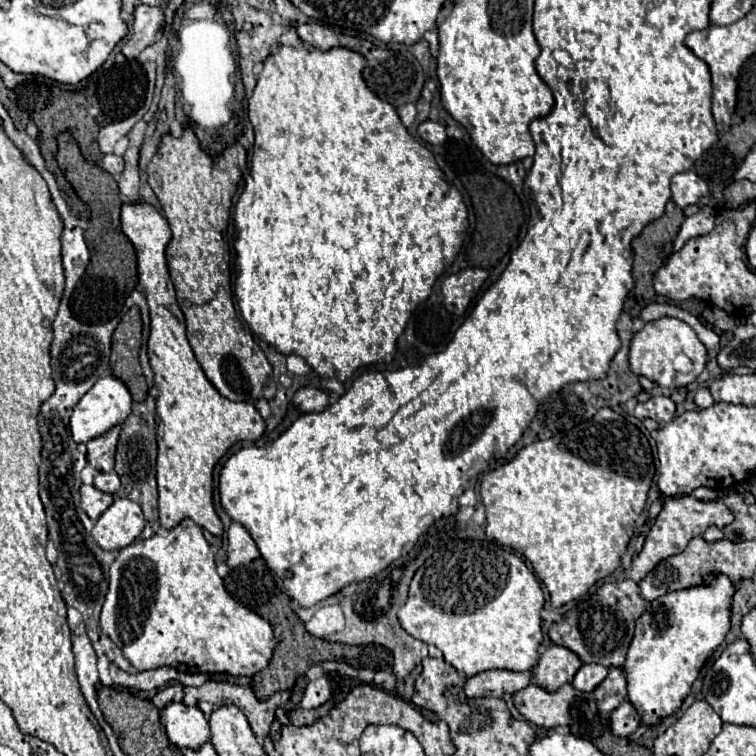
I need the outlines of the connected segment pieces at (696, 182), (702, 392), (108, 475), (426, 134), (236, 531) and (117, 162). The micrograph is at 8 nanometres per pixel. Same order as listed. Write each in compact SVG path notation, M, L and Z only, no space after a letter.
M693 170L687 172L679 172L671 178L671 194L673 194L673 202L681 208L689 206L689 204L697 204L701 196L705 196L709 192L707 182Z
M699 388L697 394L695 394L695 404L697 404L699 408L711 408L711 406L715 404L715 400L713 400L713 396L709 394L707 388Z
M99 472L95 476L93 484L95 484L95 488L99 488L103 492L109 492L109 494L115 494L119 490L119 486L121 486L119 476L115 472Z
M425 120L419 124L419 136L429 144L443 144L447 140L445 126L441 126L433 120Z
M233 522L231 528L227 530L227 538L229 538L229 550L227 550L229 560L227 560L227 564L231 568L251 564L255 558L259 558L257 544L251 538L251 534L247 532L247 528L243 528L243 524Z
M105 154L103 156L103 168L109 172L109 174L121 174L123 172L123 158L117 156L117 154Z

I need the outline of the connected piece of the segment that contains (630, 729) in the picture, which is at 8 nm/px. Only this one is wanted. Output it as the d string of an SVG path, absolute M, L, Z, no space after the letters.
M625 700L613 714L611 714L611 732L615 736L631 736L641 726L641 716L635 706Z

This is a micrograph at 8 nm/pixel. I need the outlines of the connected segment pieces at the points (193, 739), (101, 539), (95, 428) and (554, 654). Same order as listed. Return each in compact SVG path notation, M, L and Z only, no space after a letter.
M179 702L179 704L167 704L161 710L161 724L165 726L169 742L175 744L175 746L179 746L179 748L193 748L195 750L195 748L203 746L209 740L209 722L205 720L203 712L199 708L185 706L183 702Z
M127 498L115 502L99 516L91 536L103 550L121 550L133 544L145 528L141 506Z
M111 374L105 378L99 378L95 382L95 386L73 408L73 416L71 416L71 424L69 424L73 440L77 444L89 442L89 440L105 434L115 424L123 424L125 418L131 414L131 406L133 406L133 400L131 400L131 394L127 392L127 386L123 384L123 380L115 380L115 376L111 376Z
M553 644L547 652L539 658L539 664L533 670L533 684L543 686L545 690L557 690L563 684L571 682L575 672L583 666L583 660L575 656L569 648Z

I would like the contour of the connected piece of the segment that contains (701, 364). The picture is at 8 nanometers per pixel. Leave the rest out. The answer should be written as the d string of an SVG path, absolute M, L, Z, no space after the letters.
M659 318L655 322L645 324L631 340L629 364L631 370L639 376L647 376L649 380L657 382L663 388L687 386L697 380L697 376L705 370L707 350L693 332L693 328L677 318Z

